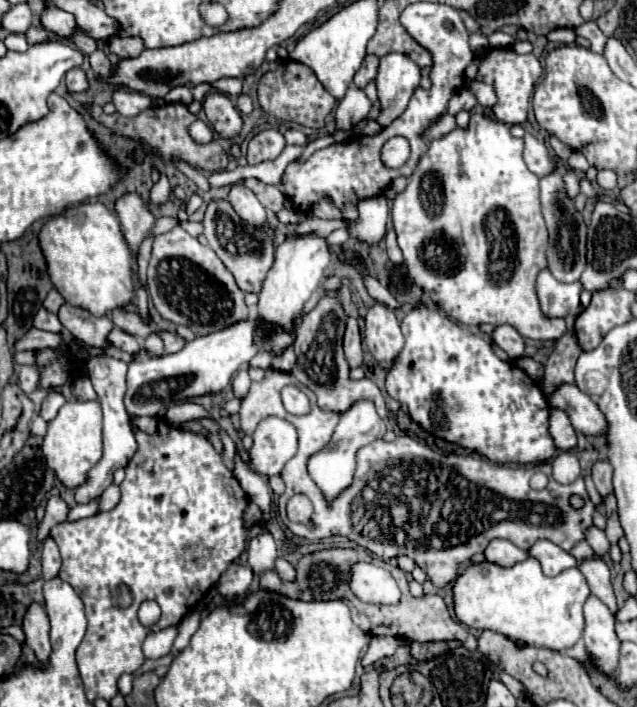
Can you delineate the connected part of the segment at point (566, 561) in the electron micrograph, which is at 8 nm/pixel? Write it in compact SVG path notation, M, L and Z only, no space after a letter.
M538 540L528 550L528 556L536 558L542 564L544 574L548 574L548 576L556 576L556 574L560 574L566 568L578 566L576 558L572 558L568 552L564 552L562 548L558 548L556 544L552 544L548 540Z

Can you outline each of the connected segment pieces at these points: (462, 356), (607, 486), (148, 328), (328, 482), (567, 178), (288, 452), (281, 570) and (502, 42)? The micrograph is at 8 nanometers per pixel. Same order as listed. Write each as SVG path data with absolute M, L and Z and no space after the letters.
M424 304L414 306L402 320L404 348L396 356L394 364L386 374L386 392L408 406L412 420L416 420L426 432L456 442L464 448L476 450L492 462L544 462L556 454L556 446L548 434L550 406L538 388L538 384L524 374L522 368L502 362L478 332L456 324L446 314L430 310Z
M596 460L592 466L592 480L596 484L596 490L604 498L612 492L612 466L608 460Z
M130 302L122 308L114 308L110 312L110 320L116 328L120 328L126 334L136 336L136 338L148 338L152 332L158 330L158 324L156 324L154 316L148 314L148 318L142 318L136 302Z
M358 400L342 414L342 418L336 426L336 432L332 436L332 442L320 454L314 454L308 462L308 472L314 478L314 482L320 486L320 490L326 494L326 498L334 498L336 494L340 494L342 490L346 490L352 484L354 466L356 466L354 464L356 450L382 438L384 434L386 434L386 424L378 416L374 402L370 402L370 400Z
M568 168L566 174L564 174L564 182L566 182L566 190L568 190L568 196L570 198L576 198L578 192L580 192L580 180L582 180L582 174Z
M266 418L264 422L258 424L258 430L252 434L254 438L254 444L250 448L250 460L248 460L248 468L260 476L276 476L280 474L282 466L296 454L296 442L298 442L298 436L296 436L296 428L282 420L282 418Z
M276 558L276 572L280 574L282 580L292 580L296 576L294 566L290 562L286 562L284 558Z
M494 32L490 38L490 48L508 48L516 41L515 37L504 32Z

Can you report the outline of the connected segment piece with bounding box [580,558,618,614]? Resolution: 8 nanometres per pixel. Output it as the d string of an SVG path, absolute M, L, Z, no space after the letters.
M592 558L592 560L580 562L580 572L586 576L592 594L598 596L612 610L612 614L616 614L618 606L616 606L616 596L614 596L612 584L610 584L608 566L600 558Z

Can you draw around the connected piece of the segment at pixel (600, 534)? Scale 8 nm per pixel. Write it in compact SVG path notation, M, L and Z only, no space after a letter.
M588 526L588 528L584 530L584 540L594 548L594 552L596 552L598 556L608 554L610 542L608 542L604 530L600 530L600 528L596 528L596 526Z

